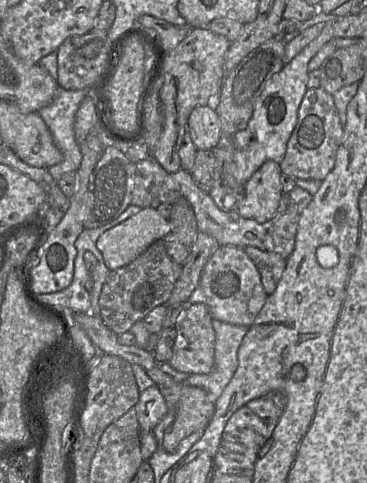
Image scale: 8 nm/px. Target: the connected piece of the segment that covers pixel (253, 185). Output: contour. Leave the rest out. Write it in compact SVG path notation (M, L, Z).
M268 160L246 182L243 195L237 202L240 216L259 223L272 219L282 194L280 164Z

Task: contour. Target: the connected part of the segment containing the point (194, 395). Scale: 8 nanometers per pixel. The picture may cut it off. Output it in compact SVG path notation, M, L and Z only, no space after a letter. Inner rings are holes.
M182 387L175 420L164 432L163 448L169 453L174 452L185 437L198 429L205 429L214 412L215 403L209 400L204 389Z

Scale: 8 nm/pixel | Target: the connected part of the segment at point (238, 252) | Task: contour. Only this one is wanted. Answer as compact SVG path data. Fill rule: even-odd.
M221 245L205 265L200 282L188 303L204 303L215 320L249 327L262 309L268 295L260 273L244 248Z

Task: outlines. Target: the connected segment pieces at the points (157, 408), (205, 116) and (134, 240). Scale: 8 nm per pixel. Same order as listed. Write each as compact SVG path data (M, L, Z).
M155 384L140 393L135 409L141 431L152 432L167 413L168 406Z
M209 106L195 107L188 118L186 129L197 150L214 150L221 142L219 117Z
M142 208L120 224L106 230L96 246L109 270L133 262L152 243L163 239L170 231L169 220L154 208Z

